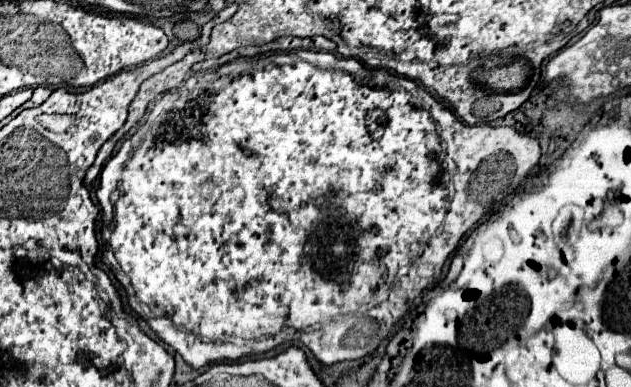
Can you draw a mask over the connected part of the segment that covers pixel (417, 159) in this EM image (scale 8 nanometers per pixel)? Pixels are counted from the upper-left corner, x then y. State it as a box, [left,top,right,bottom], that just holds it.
[95,49,539,369]

